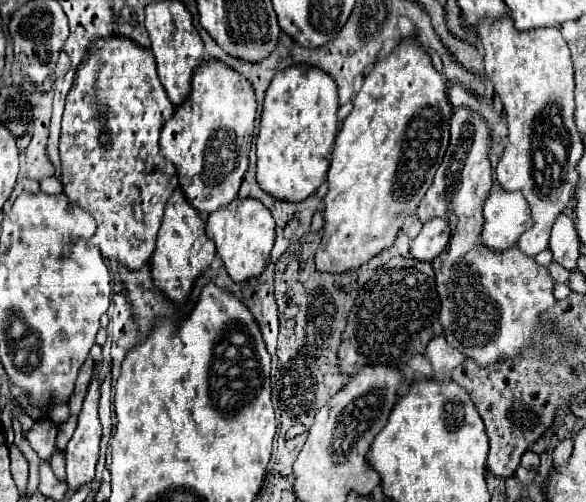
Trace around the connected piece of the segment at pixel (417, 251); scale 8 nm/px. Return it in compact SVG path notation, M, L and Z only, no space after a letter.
M431 219L411 245L411 255L419 261L431 263L449 243L449 225L443 219Z

